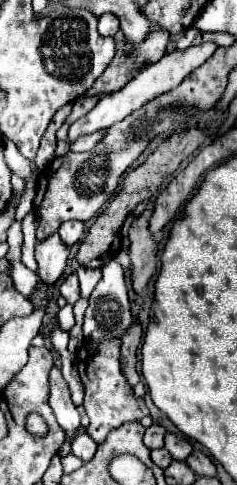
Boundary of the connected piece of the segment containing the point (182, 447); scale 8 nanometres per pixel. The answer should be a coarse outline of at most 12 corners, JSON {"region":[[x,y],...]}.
{"region":[[165,435],[165,449],[175,461],[185,461],[193,445],[179,435]]}

